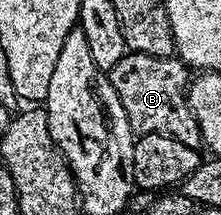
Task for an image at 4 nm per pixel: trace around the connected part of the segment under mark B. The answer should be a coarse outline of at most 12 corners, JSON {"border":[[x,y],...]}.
{"border":[[127,51],[109,79],[136,137],[203,148],[175,56]]}

